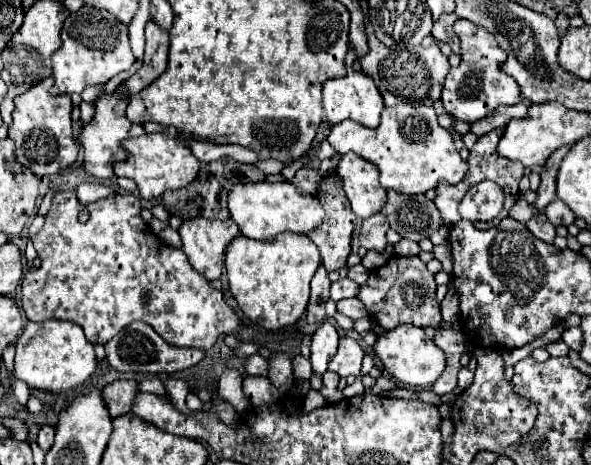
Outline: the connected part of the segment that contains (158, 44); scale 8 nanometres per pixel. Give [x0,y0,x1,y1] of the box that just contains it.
[117,20,169,98]

